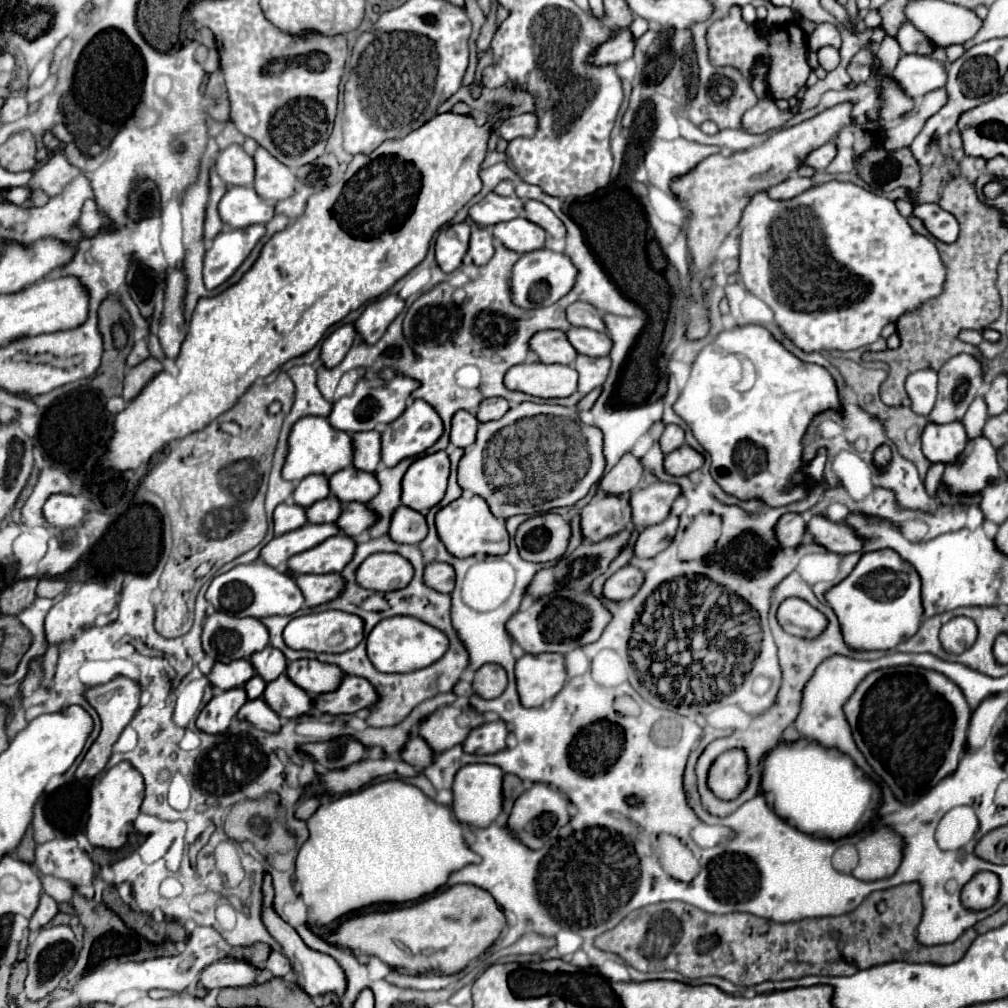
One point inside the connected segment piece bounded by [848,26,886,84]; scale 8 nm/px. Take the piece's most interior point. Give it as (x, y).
(860, 69)

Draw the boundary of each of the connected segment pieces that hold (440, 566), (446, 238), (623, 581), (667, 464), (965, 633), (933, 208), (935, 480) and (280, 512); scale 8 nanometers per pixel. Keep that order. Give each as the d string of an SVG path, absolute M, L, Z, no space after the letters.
M430 562L424 568L424 584L436 592L450 594L454 588L454 568L444 562Z
M466 222L450 224L444 228L434 244L436 262L442 268L442 272L454 272L468 250L468 238L470 238L470 226Z
M626 564L604 582L602 594L608 600L628 600L638 592L638 588L642 586L642 580L644 580L642 570L634 568L632 564Z
M686 444L676 448L674 452L666 454L666 458L664 458L664 470L670 476L686 476L692 470L698 470L702 464L704 464L704 458Z
M964 616L952 618L940 630L942 648L950 654L962 654L974 644L974 640L976 640L976 624Z
M916 204L914 214L926 224L926 228L942 242L954 242L958 238L956 218L942 210L938 204Z
M932 464L930 470L928 470L928 474L926 474L926 480L924 480L926 492L930 496L938 494L938 488L942 484L942 476L944 476L944 464Z
M286 502L278 504L272 518L274 518L274 534L276 536L286 534L286 532L296 530L296 528L306 524L304 508L298 504L286 504Z

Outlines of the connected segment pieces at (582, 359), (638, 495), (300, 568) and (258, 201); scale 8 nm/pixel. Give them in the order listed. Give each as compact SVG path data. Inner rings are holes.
M578 354L574 360L574 370L578 372L578 392L586 396L590 390L598 388L602 380L606 380L606 368L610 368L610 358L590 358Z
M654 482L648 488L632 492L630 508L632 508L632 522L636 528L640 526L654 526L666 520L674 498L680 494L676 484Z
M336 534L326 538L322 544L300 552L288 560L288 570L292 574L330 574L340 572L354 554L354 538Z
M230 186L218 204L222 222L230 228L246 228L252 224L266 224L274 216L272 204L268 206L252 186Z

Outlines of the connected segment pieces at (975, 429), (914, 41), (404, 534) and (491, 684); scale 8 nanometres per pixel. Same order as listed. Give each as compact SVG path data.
M976 398L976 400L970 404L966 416L962 418L962 424L964 424L966 434L968 434L970 440L982 436L982 430L984 430L984 426L986 426L986 420L988 420L986 402L984 402L982 398Z
M906 22L900 26L898 30L898 36L896 36L902 52L906 54L924 54L924 56L930 56L934 52L934 44L932 40L918 28L914 28L914 24Z
M398 506L394 510L390 520L390 530L388 530L388 536L394 542L418 544L426 536L426 532L428 532L428 526L420 512L406 506Z
M484 664L474 672L472 688L474 688L474 694L478 694L484 700L498 698L506 688L504 668L498 664Z

